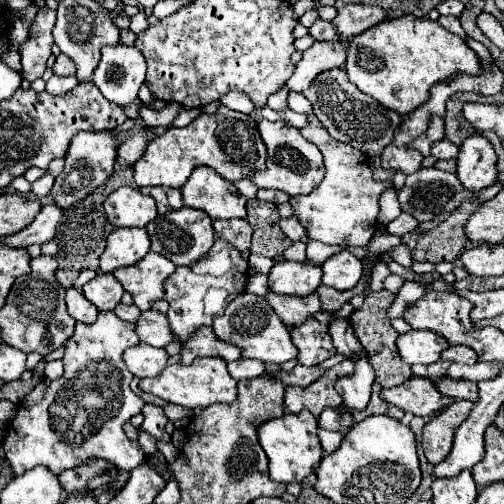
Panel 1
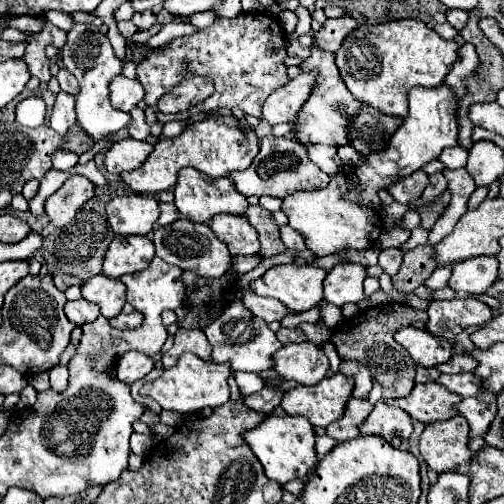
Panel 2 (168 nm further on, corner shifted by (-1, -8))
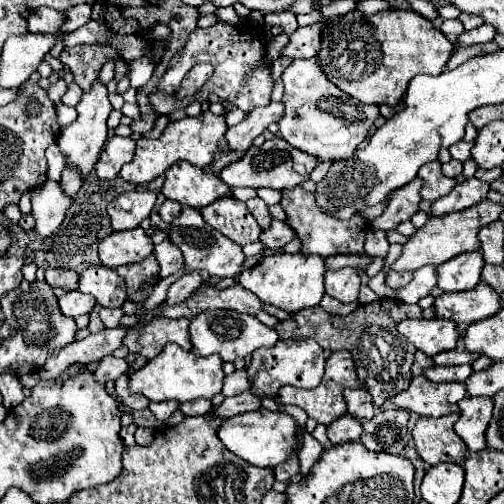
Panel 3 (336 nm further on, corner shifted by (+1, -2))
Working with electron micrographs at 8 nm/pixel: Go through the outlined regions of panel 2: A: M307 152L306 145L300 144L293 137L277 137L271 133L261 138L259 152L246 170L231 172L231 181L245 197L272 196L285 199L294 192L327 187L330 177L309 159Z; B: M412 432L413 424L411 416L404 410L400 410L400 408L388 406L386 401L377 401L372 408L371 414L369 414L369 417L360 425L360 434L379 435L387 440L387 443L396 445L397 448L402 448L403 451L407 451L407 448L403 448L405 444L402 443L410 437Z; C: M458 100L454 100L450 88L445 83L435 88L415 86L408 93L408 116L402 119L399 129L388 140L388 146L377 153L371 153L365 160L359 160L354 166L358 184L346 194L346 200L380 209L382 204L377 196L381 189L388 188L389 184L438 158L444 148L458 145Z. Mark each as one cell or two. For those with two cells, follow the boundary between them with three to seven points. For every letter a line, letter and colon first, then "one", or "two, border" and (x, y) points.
A: one
B: one
C: one

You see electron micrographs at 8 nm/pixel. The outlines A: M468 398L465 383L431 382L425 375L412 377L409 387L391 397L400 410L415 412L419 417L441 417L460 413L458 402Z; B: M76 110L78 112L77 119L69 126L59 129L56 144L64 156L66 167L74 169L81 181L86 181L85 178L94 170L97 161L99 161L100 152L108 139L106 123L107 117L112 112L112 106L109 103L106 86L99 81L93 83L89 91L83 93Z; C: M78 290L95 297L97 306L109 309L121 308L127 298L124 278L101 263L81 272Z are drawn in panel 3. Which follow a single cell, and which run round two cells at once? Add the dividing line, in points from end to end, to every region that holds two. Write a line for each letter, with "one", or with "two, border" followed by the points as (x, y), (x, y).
A: one
B: one
C: one

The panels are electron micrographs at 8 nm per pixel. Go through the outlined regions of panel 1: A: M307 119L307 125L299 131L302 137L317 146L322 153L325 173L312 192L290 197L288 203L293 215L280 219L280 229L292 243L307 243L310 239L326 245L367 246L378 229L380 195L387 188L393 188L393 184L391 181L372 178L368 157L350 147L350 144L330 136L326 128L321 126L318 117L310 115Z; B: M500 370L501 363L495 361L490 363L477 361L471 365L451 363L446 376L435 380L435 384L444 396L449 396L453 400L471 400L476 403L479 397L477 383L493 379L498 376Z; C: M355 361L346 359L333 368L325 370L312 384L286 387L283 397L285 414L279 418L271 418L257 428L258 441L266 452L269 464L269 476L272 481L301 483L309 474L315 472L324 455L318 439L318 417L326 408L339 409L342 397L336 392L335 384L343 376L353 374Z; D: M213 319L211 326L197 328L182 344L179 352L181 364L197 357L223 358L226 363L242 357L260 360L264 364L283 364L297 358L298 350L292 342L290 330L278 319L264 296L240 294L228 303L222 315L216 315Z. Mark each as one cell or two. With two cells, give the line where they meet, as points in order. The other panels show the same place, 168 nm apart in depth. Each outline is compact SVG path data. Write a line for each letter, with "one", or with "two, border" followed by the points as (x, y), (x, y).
A: two, border (293, 214), (304, 228), (308, 239)
B: two, border (445, 377), (449, 379), (468, 379), (476, 383)
C: two, border (286, 410), (295, 413), (302, 409), (307, 409), (317, 417)
D: two, border (211, 326), (215, 336), (221, 341), (226, 341), (236, 346), (241, 356)

